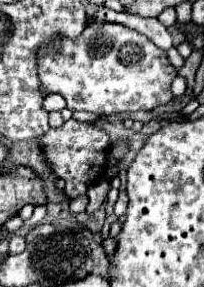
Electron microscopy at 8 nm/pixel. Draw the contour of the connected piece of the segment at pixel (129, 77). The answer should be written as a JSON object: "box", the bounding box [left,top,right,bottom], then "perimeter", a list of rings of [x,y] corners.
{"box":[40,19,176,115],"perimeter":[[[90,19],[78,39],[62,39],[60,51],[52,57],[46,53],[40,55],[42,91],[46,95],[60,93],[70,111],[88,111],[94,115],[152,111],[166,105],[172,101],[170,83],[176,75],[166,51],[158,49],[148,37],[124,25],[100,25],[94,19]]]}

